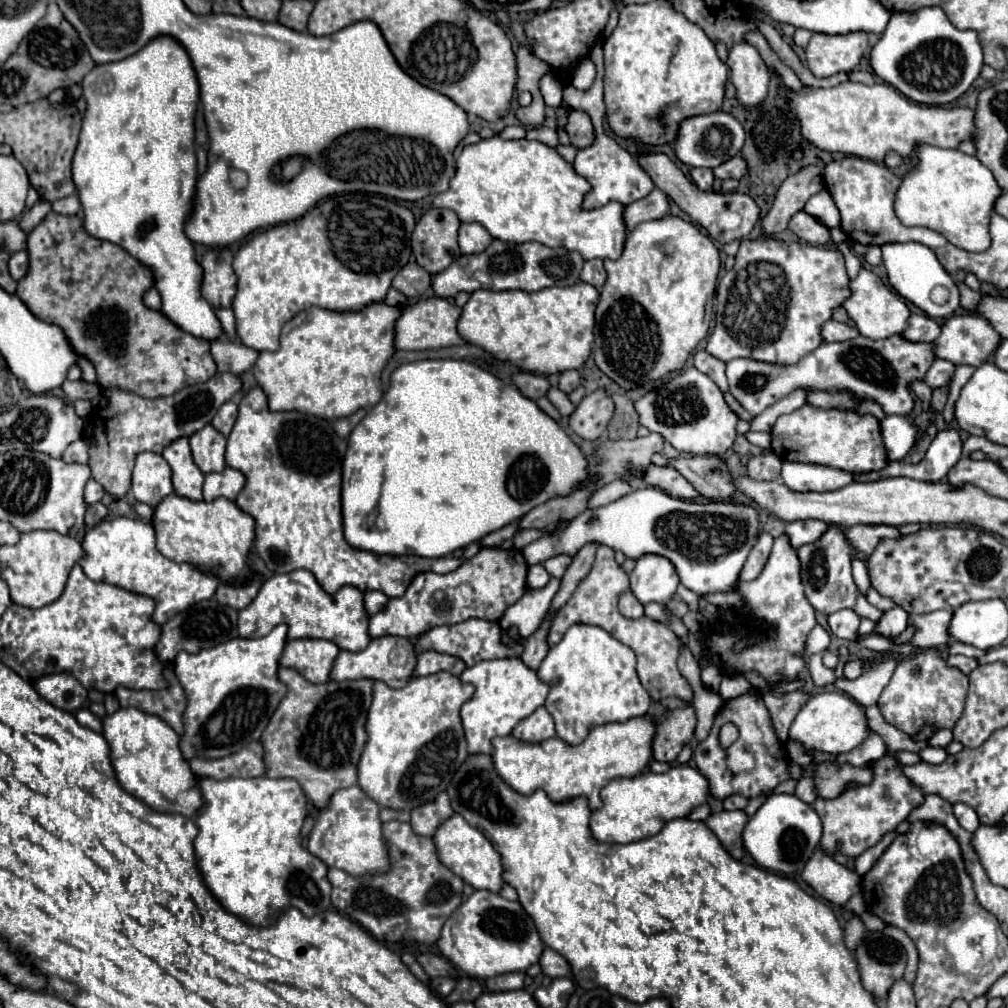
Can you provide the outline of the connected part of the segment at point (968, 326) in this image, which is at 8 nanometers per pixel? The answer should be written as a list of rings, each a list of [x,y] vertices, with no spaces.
[[[979,314],[951,316],[943,326],[935,344],[935,358],[957,364],[981,366],[999,346],[1001,336]]]

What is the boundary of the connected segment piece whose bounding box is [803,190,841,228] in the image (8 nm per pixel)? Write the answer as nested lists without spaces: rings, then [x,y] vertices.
[[[821,190],[815,196],[811,196],[803,210],[827,228],[837,228],[841,224],[841,216],[837,214],[837,206],[833,206],[833,198],[829,198],[827,190]]]

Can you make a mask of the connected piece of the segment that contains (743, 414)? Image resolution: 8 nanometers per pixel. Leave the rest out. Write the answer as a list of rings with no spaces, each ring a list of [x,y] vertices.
[[[729,392],[725,394],[725,402],[729,404],[729,408],[731,408],[731,410],[741,418],[741,420],[751,420],[751,416],[747,414],[747,410],[745,410],[745,408],[743,408],[743,406],[741,406],[741,404],[739,404],[739,402],[729,394]]]

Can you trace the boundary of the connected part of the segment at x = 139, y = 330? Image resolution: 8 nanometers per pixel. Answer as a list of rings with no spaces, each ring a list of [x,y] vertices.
[[[49,212],[43,222],[29,232],[27,254],[29,270],[19,280],[17,296],[33,316],[57,324],[65,332],[73,352],[91,360],[97,372],[97,382],[103,388],[117,386],[141,394],[143,398],[159,398],[175,394],[185,386],[207,382],[217,372],[209,354],[209,340],[187,334],[179,326],[175,326],[173,334],[173,322],[163,312],[155,312],[143,304],[143,294],[153,286],[151,270],[131,258],[121,246],[89,236],[79,216]]]

